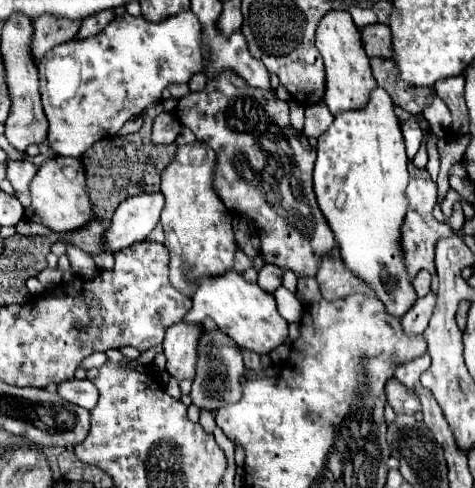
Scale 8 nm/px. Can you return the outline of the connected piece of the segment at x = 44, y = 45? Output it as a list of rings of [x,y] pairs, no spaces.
[[[37,18],[33,22],[31,54],[35,64],[55,46],[65,44],[75,38],[81,22],[69,22],[69,18]]]

